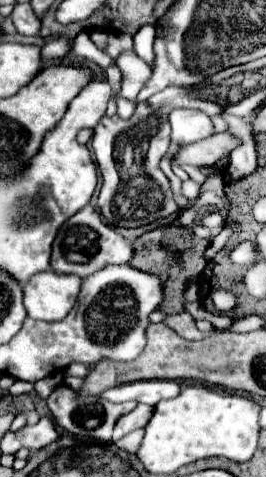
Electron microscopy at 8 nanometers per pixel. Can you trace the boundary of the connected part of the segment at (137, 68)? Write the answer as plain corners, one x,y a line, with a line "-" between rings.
123,51
117,57
117,65
123,73
123,85
121,85
119,97
135,101
139,89
147,81
145,77
149,77
149,65
135,51

